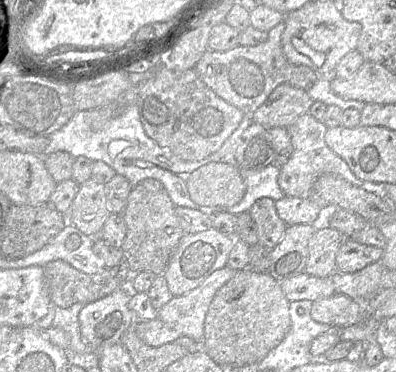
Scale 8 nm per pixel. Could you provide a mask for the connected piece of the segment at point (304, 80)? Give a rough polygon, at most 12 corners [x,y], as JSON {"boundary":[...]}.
{"boundary":[[283,21],[258,45],[207,50],[194,69],[252,114],[281,84],[319,75],[286,59]]}

